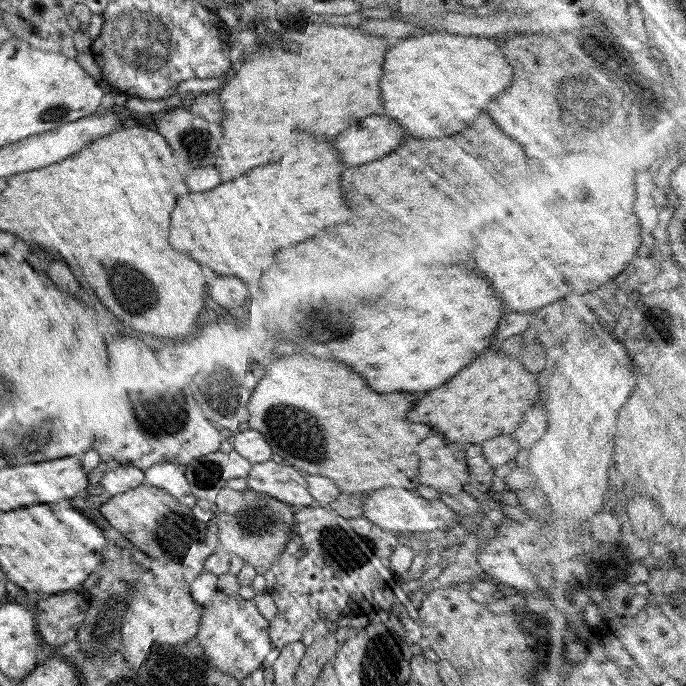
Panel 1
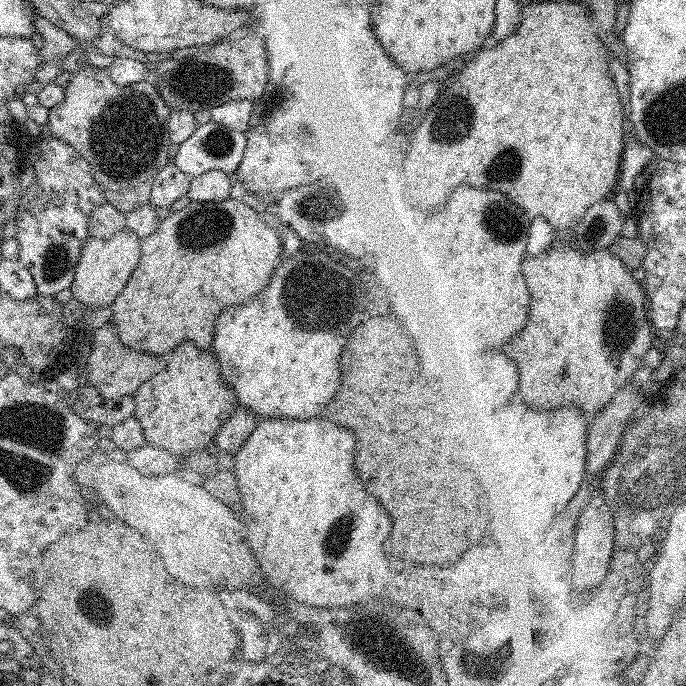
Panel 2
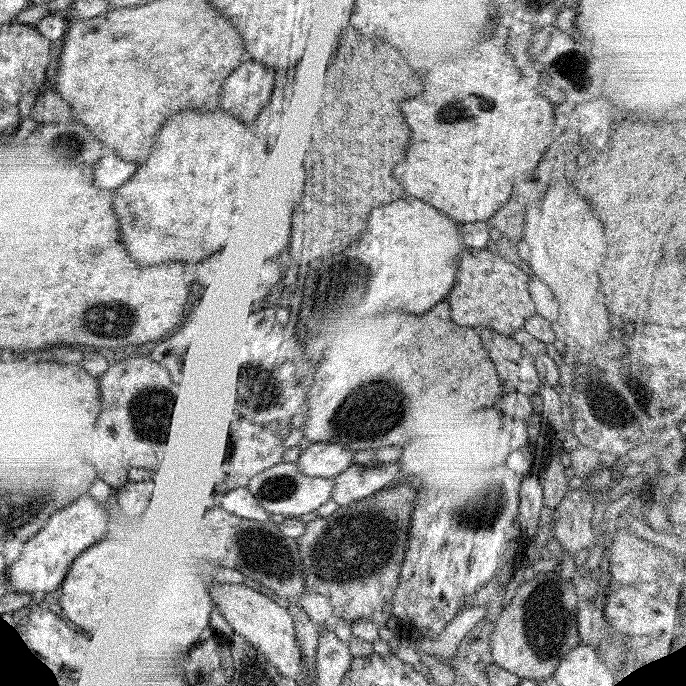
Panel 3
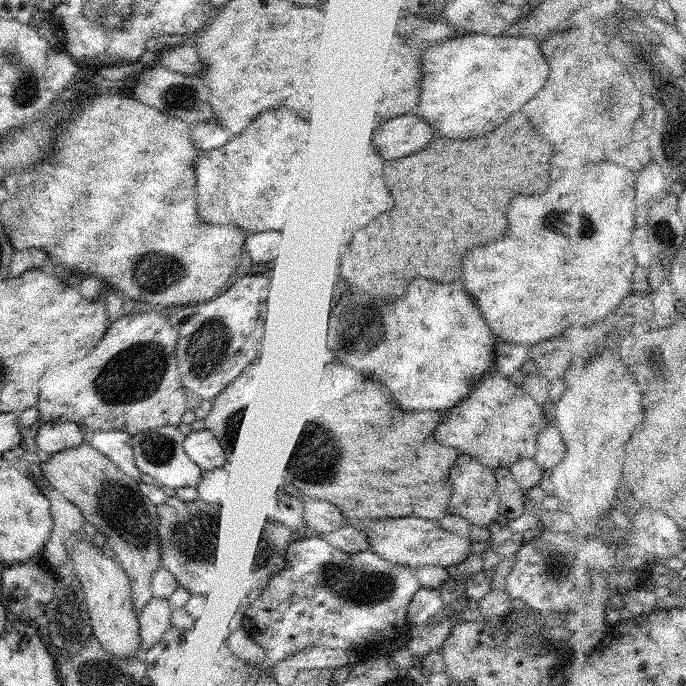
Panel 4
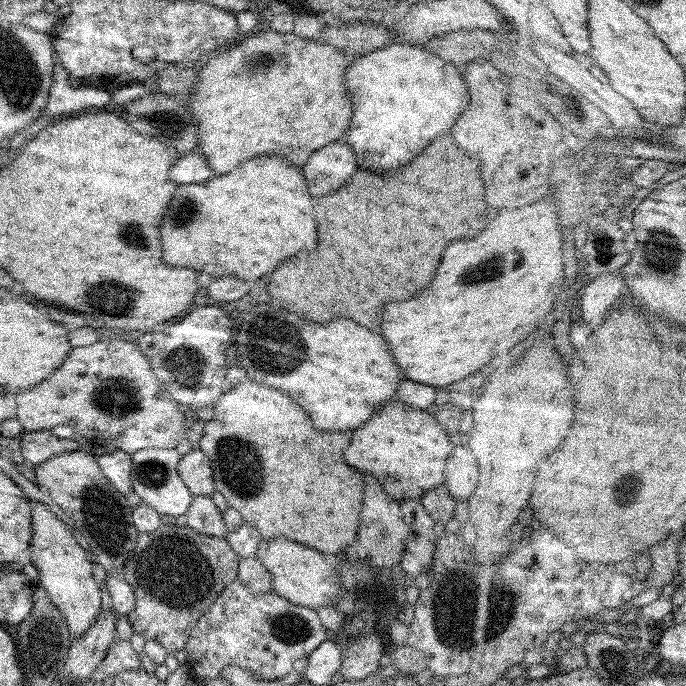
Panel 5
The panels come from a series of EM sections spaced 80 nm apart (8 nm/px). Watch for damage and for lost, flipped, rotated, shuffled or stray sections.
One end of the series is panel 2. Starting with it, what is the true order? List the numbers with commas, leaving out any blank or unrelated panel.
2, 5, 3, 4, 1

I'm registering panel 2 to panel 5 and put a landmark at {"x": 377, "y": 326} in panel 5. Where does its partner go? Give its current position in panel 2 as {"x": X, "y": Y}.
{"x": 324, "y": 421}

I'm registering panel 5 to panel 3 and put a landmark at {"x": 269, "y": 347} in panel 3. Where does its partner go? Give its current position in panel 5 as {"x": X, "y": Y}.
{"x": 215, "y": 342}

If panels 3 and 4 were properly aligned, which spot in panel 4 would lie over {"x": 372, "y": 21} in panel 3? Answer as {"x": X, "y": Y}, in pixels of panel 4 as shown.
{"x": 544, "y": 109}

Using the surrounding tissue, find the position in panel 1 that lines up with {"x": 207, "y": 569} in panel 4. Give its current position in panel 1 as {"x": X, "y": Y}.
{"x": 255, "y": 546}

